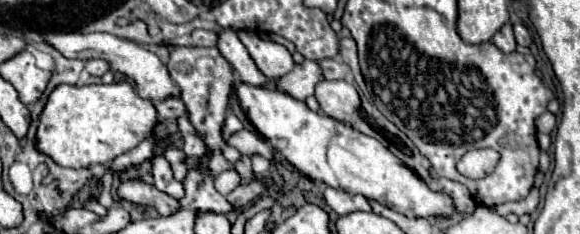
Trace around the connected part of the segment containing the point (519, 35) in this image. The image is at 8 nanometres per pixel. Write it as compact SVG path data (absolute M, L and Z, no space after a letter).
M521 23L513 25L513 33L515 33L515 39L517 39L517 45L523 45L523 47L531 45L531 35L525 29L525 25L521 25Z

